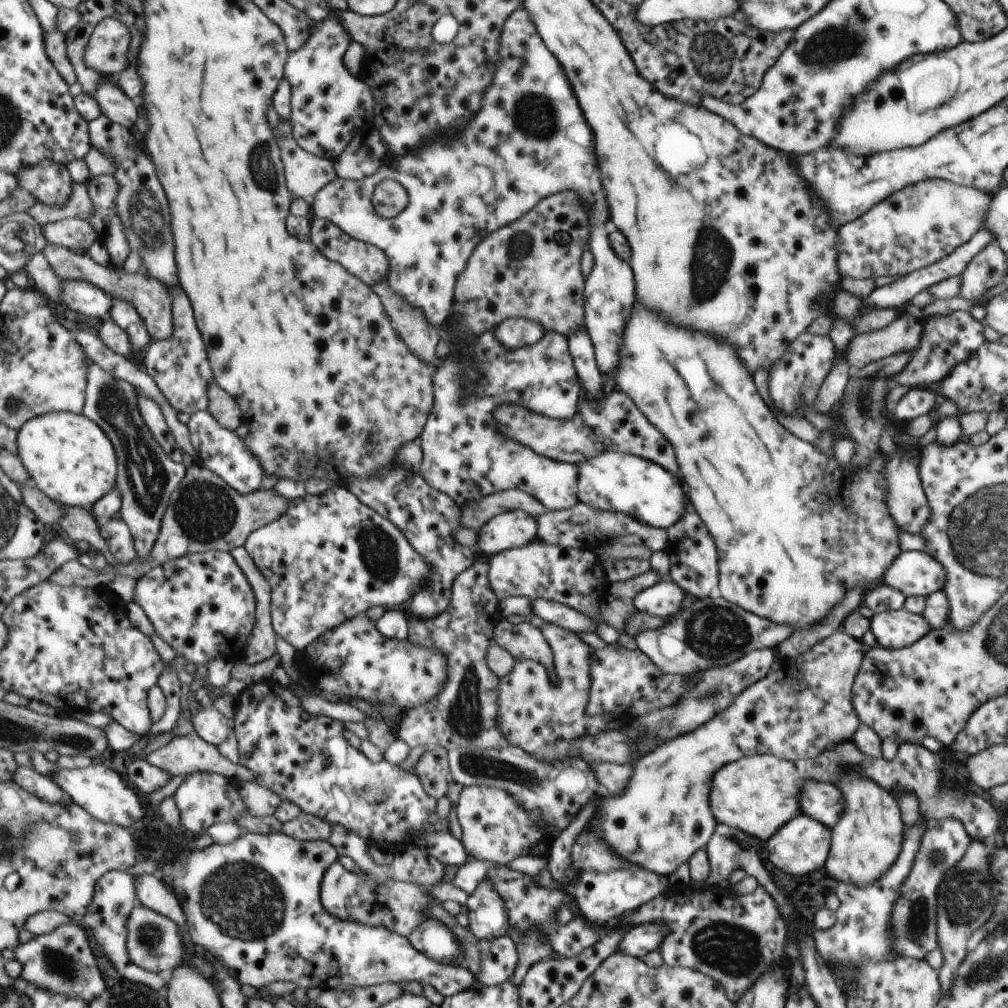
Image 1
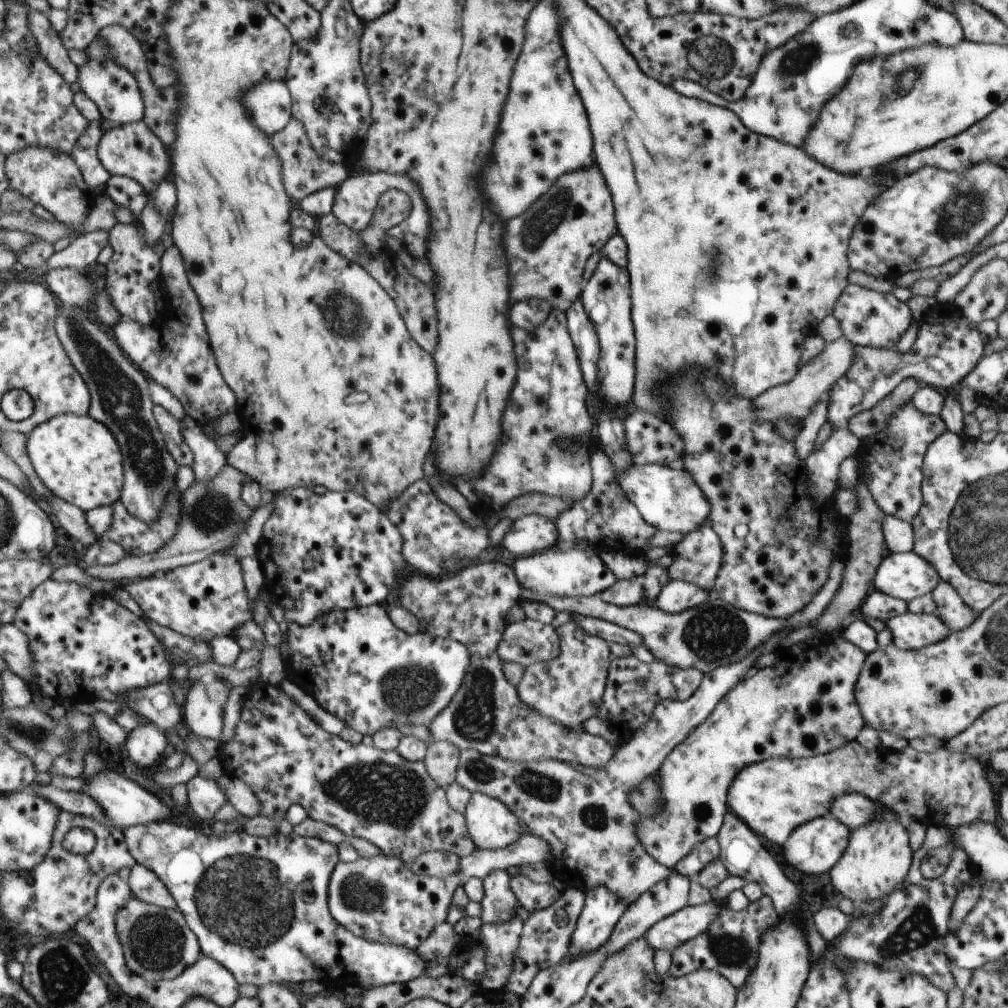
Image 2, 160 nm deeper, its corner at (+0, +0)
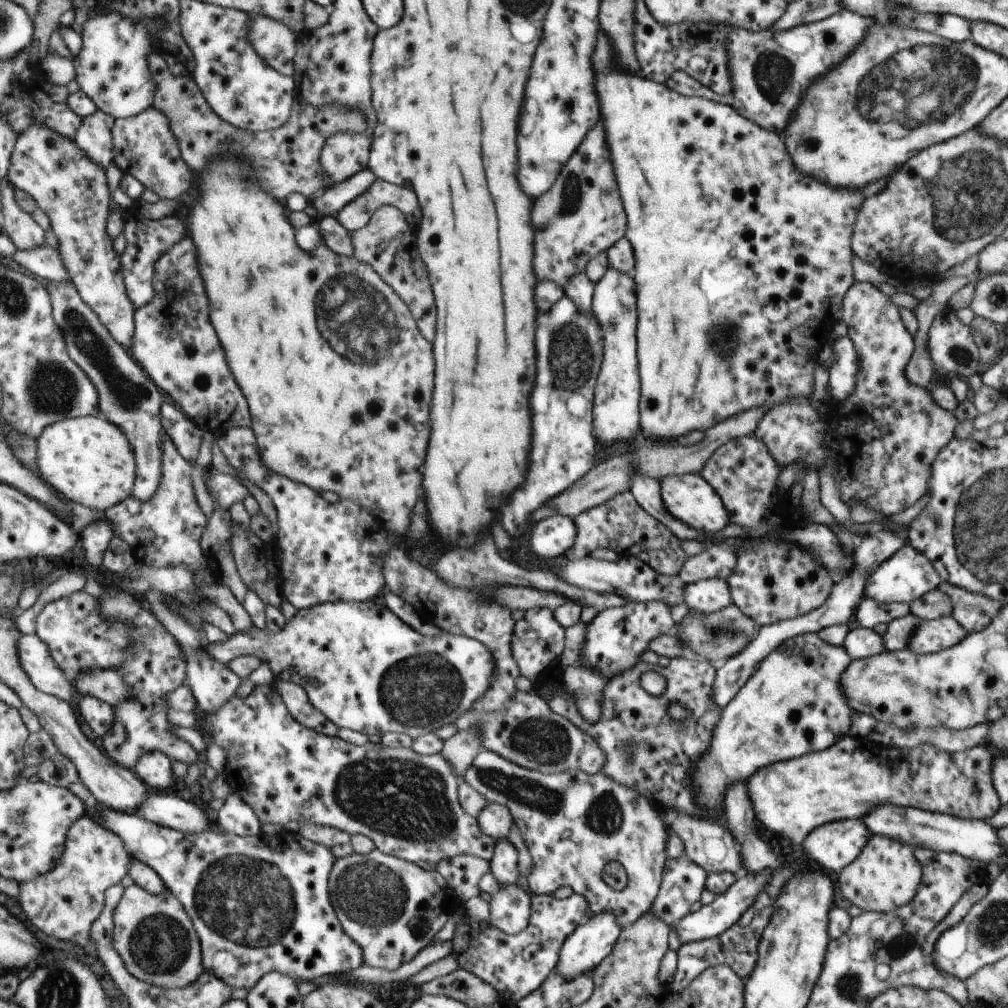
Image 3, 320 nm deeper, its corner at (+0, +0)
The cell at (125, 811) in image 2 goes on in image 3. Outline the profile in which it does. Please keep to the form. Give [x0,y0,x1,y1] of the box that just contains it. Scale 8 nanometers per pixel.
[134,794,211,833]

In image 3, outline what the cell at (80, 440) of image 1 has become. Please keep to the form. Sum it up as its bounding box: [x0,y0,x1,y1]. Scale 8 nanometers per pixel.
[38,416,138,511]

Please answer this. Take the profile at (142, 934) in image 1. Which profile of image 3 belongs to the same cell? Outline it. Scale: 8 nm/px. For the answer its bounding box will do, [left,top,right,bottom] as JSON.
[114,884,205,989]

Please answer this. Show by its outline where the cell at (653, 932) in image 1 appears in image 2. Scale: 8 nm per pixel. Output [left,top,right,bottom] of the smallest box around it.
[643,899,727,953]

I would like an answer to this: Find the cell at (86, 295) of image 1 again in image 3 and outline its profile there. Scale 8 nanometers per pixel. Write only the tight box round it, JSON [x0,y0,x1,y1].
[15,245,71,282]

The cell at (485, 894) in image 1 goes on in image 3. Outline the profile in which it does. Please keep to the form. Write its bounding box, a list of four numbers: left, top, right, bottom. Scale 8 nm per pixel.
[489,839,517,885]

